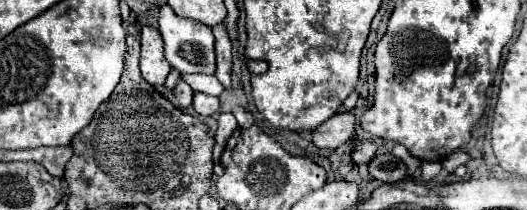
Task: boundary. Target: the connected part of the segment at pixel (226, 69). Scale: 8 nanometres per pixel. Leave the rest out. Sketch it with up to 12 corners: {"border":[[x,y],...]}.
{"border":[[226,23],[212,31],[216,37],[216,77],[232,89],[232,41]]}

